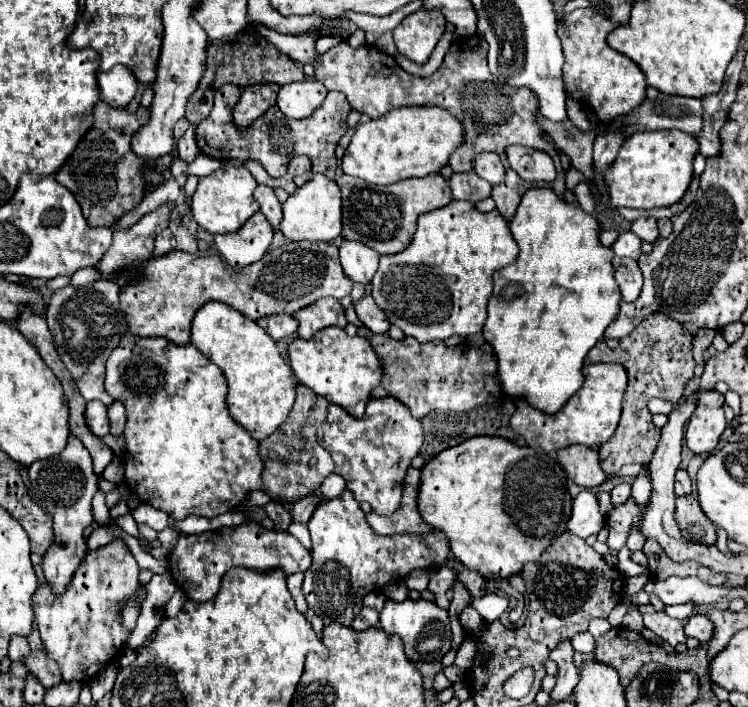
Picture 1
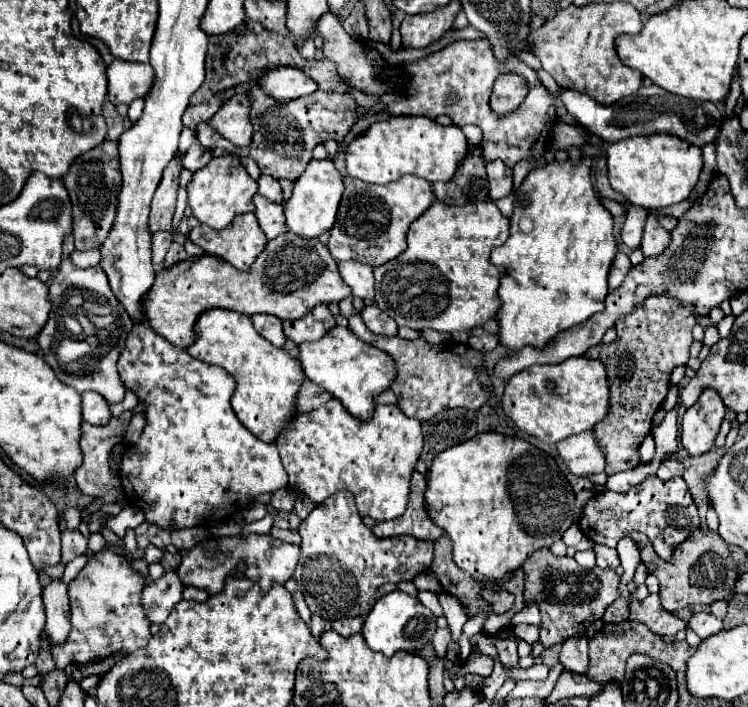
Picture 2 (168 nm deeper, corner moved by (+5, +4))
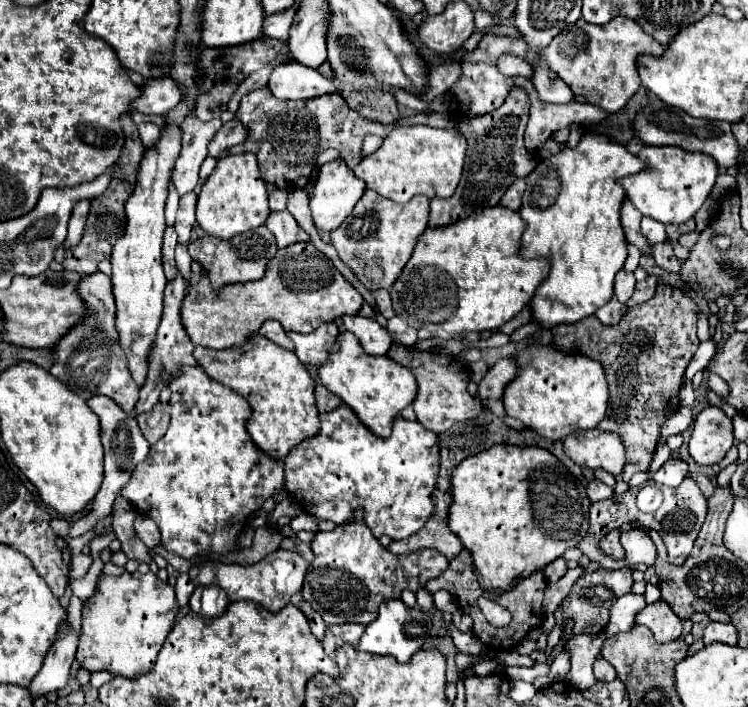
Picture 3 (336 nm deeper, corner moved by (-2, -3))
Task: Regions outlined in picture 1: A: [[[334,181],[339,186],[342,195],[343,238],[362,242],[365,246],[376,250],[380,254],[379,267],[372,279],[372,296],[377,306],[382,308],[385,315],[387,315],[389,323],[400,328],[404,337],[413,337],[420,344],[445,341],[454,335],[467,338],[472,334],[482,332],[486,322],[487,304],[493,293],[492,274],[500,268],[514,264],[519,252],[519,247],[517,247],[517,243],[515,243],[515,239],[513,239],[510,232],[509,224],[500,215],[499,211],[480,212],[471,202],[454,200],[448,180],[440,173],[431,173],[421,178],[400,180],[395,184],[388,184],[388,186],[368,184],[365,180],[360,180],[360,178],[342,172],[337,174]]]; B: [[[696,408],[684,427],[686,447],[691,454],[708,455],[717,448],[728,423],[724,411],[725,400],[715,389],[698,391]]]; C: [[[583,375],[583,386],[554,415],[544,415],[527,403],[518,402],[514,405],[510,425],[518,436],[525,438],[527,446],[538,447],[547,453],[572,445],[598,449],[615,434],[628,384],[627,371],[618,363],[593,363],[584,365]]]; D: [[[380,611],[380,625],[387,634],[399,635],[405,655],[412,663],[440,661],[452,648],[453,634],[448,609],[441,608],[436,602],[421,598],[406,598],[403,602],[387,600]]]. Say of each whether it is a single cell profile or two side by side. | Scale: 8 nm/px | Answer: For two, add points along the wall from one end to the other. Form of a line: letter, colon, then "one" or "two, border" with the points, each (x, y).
A: two, border (453, 200), (421, 213), (417, 217), (412, 240), (403, 249), (380, 255)
B: one
C: one
D: one

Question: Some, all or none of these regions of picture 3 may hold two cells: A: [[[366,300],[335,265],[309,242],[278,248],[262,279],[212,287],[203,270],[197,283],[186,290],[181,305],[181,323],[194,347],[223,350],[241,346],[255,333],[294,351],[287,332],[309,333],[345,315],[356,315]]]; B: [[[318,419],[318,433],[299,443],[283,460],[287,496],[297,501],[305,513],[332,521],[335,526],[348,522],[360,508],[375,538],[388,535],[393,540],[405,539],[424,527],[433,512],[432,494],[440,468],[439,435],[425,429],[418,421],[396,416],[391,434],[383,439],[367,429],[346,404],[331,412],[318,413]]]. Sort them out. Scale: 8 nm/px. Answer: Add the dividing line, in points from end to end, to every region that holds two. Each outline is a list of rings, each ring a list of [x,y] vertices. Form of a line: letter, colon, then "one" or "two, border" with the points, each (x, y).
A: two, border (258, 332), (258, 328), (267, 319), (276, 320), (286, 332)
B: one

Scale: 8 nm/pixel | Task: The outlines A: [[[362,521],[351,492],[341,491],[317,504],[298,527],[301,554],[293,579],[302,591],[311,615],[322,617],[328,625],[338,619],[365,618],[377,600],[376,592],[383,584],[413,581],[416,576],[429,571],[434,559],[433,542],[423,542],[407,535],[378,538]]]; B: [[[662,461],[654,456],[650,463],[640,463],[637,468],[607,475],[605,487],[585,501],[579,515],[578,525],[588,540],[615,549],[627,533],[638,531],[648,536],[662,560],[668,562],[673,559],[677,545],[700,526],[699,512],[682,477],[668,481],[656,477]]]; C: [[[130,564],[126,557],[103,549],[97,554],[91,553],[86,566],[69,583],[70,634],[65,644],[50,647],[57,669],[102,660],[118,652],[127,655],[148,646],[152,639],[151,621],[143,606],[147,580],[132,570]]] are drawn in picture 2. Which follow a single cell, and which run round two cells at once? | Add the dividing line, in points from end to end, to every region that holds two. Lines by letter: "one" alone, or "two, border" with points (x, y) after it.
A: one
B: two, border (654, 475), (622, 492), (604, 488)
C: one

